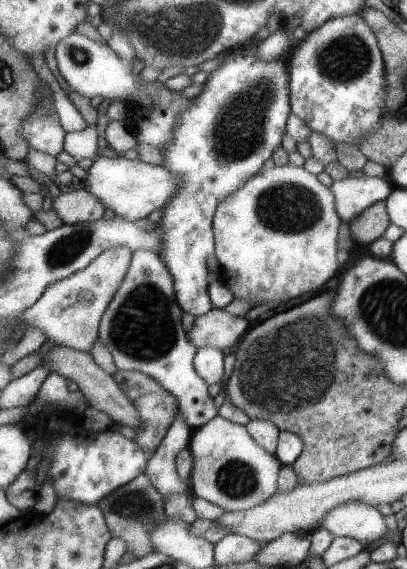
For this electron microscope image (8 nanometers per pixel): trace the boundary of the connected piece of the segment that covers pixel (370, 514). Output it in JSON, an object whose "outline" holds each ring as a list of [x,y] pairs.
{"outline":[[[351,500],[335,506],[327,512],[327,520],[323,520],[322,527],[335,537],[349,537],[363,542],[368,547],[383,538],[388,528],[385,516],[381,512],[359,500]]]}

